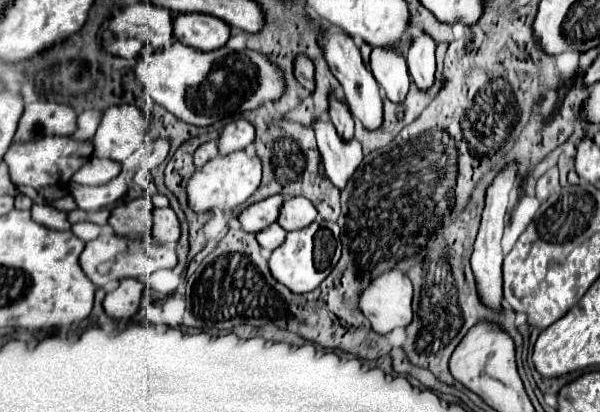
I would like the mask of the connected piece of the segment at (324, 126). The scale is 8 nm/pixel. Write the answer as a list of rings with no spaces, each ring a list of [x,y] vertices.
[[[327,114],[313,120],[313,130],[317,136],[325,174],[331,178],[331,182],[339,190],[343,190],[343,184],[347,184],[347,180],[351,178],[351,174],[357,170],[357,166],[363,160],[361,144],[355,138],[353,140],[339,138]]]

